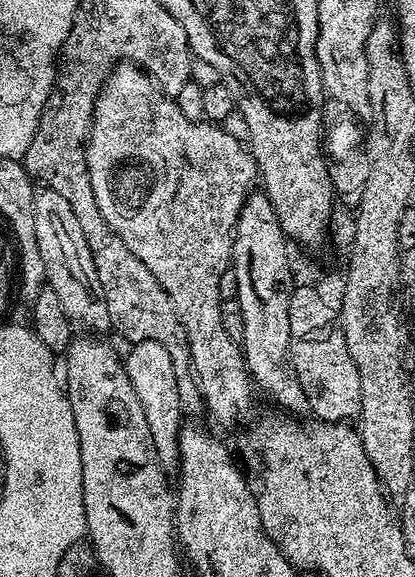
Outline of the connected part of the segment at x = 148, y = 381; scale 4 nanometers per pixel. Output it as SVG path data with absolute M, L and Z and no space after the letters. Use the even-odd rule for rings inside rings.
M138 342L127 349L123 357L126 378L130 378L130 386L134 386L134 394L138 394L138 403L146 414L146 422L150 425L150 438L154 438L154 450L158 450L158 462L165 473L172 474L180 466L180 430L186 417L178 398L178 378L174 378L174 362L170 362L170 354L159 342Z

